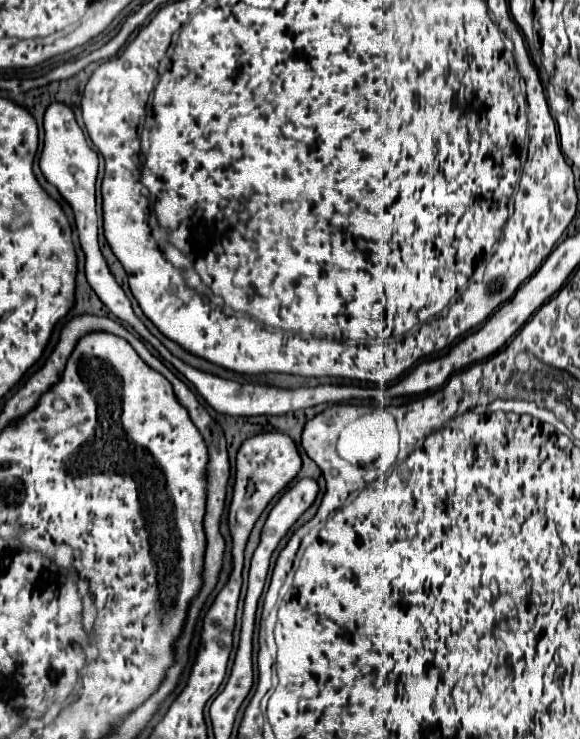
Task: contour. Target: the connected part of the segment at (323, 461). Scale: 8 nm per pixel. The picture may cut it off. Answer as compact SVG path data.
M332 404L304 424L302 448L308 458L318 464L320 470L332 470L332 458L340 458L336 454L338 434L354 418L354 404Z

